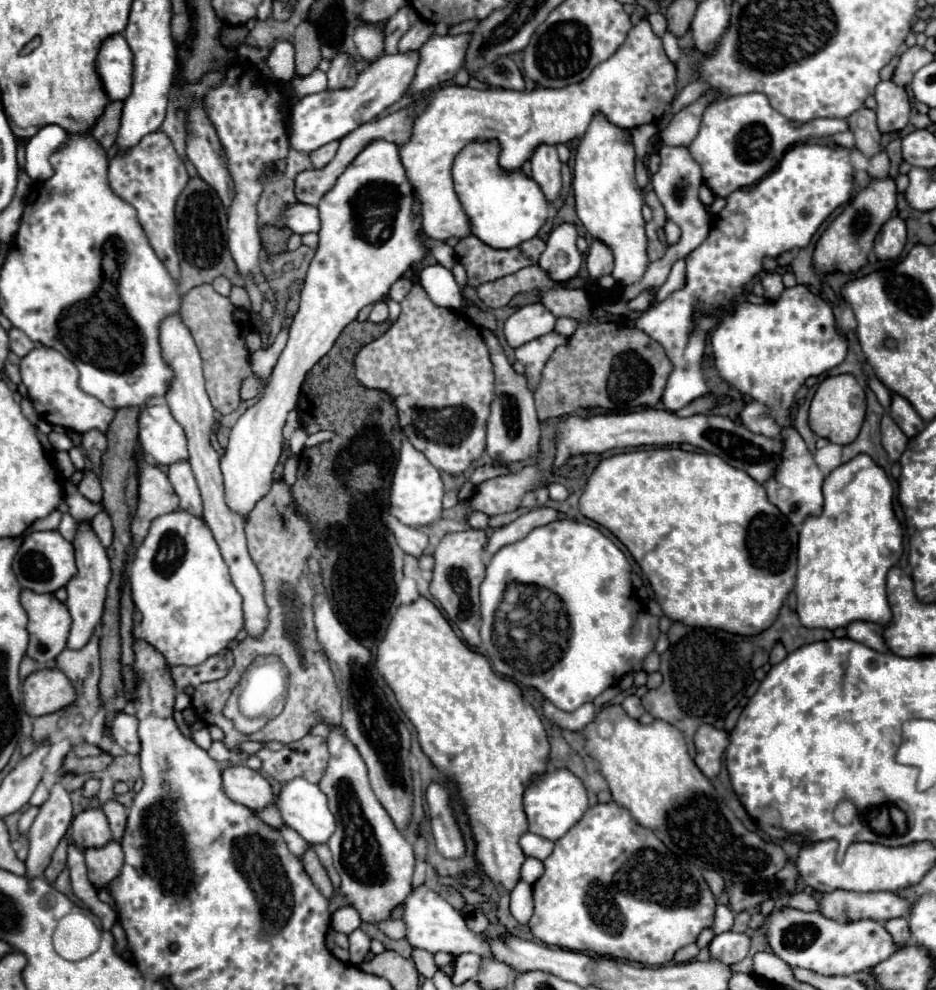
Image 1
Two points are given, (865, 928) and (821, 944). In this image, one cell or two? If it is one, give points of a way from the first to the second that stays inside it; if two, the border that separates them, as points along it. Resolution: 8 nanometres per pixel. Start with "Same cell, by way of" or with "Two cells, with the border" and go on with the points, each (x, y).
Same cell, by way of (829, 934)

